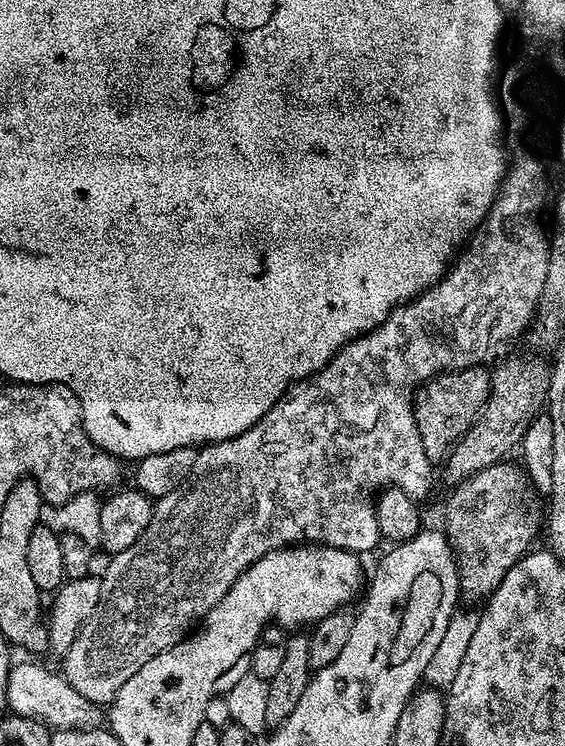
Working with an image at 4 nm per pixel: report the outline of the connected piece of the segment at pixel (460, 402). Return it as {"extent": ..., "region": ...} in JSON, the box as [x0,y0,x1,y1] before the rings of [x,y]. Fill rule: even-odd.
{"extent":[416,366,492,458],"region":[[[484,366],[458,368],[441,372],[416,393],[416,421],[426,450],[437,452],[440,458],[447,457],[457,442],[470,430],[470,426],[484,409],[484,403],[492,389],[492,377]]]}

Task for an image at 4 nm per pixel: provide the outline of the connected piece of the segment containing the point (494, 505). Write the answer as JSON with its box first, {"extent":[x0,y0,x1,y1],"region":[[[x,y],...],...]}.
{"extent":[442,463,542,601],"region":[[[508,463],[490,466],[449,491],[442,531],[456,558],[460,595],[465,601],[487,601],[520,557],[528,555],[536,531],[542,528],[541,517],[536,517],[536,500],[528,496],[530,484],[525,473],[523,476]]]}

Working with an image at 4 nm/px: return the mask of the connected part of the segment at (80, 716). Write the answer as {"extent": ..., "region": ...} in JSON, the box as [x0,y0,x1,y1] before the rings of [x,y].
{"extent":[8,663,101,730],"region":[[[13,663],[8,672],[8,707],[17,716],[27,716],[29,720],[39,720],[52,730],[83,730],[94,728],[101,723],[101,705],[82,698],[74,686],[64,679],[59,671],[51,672],[40,664]]]}

